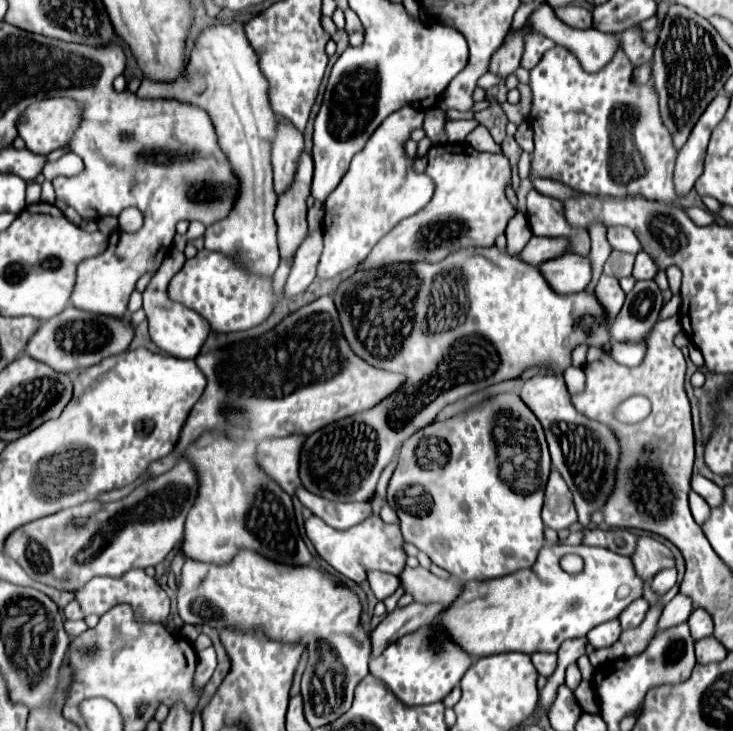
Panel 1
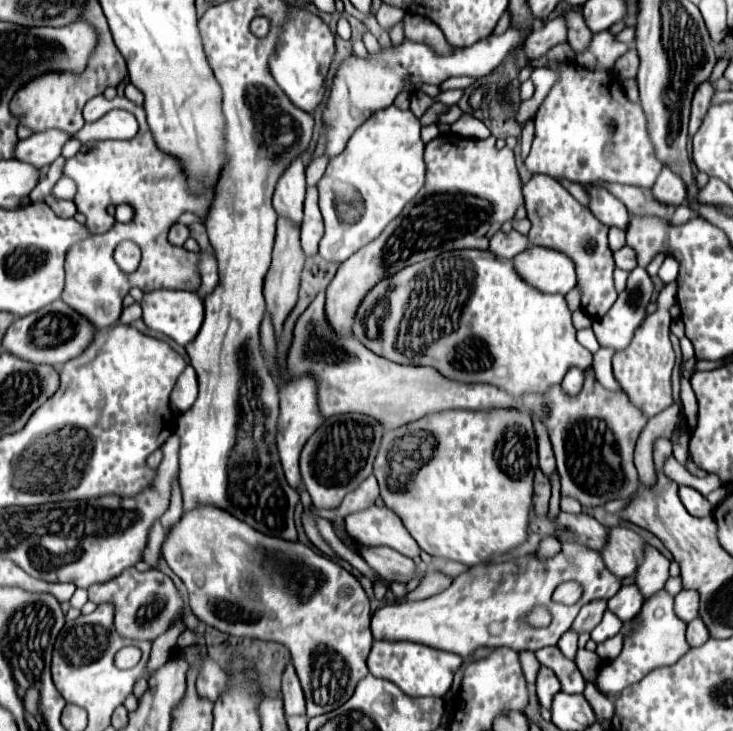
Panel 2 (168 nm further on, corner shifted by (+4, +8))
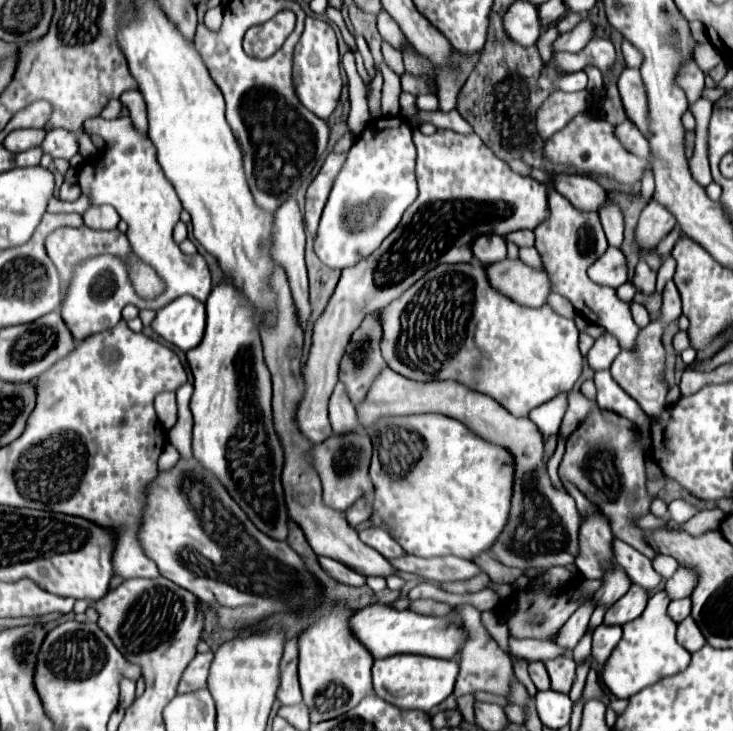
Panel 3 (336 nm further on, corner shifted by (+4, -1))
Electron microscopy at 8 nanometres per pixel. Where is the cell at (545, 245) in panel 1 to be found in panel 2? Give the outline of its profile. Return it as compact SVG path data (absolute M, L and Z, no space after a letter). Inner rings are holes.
M498 231L496 235L492 235L492 241L490 241L490 251L494 255L518 255L522 253L522 249L528 247L528 237L526 235L520 235L518 231L510 231L510 233L504 233L504 231Z

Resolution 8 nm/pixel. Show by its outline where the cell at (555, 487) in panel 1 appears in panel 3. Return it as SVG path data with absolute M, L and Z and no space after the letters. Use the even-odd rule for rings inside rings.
M566 394L564 396L556 396L556 400L550 400L548 404L542 404L538 408L534 408L528 414L528 418L538 426L542 436L548 438L548 436L558 432L564 412L566 412Z

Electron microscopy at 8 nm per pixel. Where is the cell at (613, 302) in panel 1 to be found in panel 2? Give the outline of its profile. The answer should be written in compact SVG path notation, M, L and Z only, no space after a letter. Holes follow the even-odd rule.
M534 175L524 185L524 199L532 229L528 239L532 245L542 245L554 251L564 251L576 263L576 285L582 291L582 309L592 317L604 317L616 301L614 289L614 259L608 247L608 227L600 223L582 203L578 203L550 175Z

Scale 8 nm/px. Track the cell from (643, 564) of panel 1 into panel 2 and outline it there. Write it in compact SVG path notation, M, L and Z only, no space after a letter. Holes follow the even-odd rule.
M610 527L608 543L600 549L604 565L616 577L630 577L636 573L636 567L642 559L644 539L626 527Z

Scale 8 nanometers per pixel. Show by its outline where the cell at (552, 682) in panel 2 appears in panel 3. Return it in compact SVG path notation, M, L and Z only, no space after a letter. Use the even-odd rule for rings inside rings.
M530 662L528 672L530 672L530 678L532 678L532 682L536 684L538 690L548 690L550 688L550 678L548 678L548 672L546 672L542 662Z

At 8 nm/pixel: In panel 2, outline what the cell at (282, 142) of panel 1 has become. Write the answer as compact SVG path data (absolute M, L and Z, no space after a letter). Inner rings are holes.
M294 159L292 165L280 177L274 191L274 211L284 215L284 219L294 219L298 227L302 225L302 203L306 193L304 165L302 159Z

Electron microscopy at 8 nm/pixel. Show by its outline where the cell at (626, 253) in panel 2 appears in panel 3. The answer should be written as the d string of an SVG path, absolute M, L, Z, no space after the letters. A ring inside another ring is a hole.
M608 248L608 252L600 256L596 264L592 264L592 270L588 270L588 276L610 288L618 288L624 282L628 282L628 268L626 268L626 258L622 250Z

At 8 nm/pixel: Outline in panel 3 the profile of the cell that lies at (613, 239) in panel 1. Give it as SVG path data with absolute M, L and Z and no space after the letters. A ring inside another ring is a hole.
M554 176L552 186L570 200L570 204L580 212L600 212L608 202L608 192L586 176Z

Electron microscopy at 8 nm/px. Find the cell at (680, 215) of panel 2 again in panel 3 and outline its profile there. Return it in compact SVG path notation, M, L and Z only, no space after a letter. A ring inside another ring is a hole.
M676 226L672 232L668 232L662 240L660 240L660 244L658 244L658 252L662 254L662 256L668 256L670 252L672 252L672 248L674 248L674 244L676 244L676 240L680 238L680 228Z

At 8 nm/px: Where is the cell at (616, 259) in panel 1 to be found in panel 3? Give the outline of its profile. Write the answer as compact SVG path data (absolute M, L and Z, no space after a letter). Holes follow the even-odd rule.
M608 204L608 212L604 212L604 216L600 216L608 244L620 248L622 244L622 230L624 230L624 220L622 220L622 212L616 204Z

